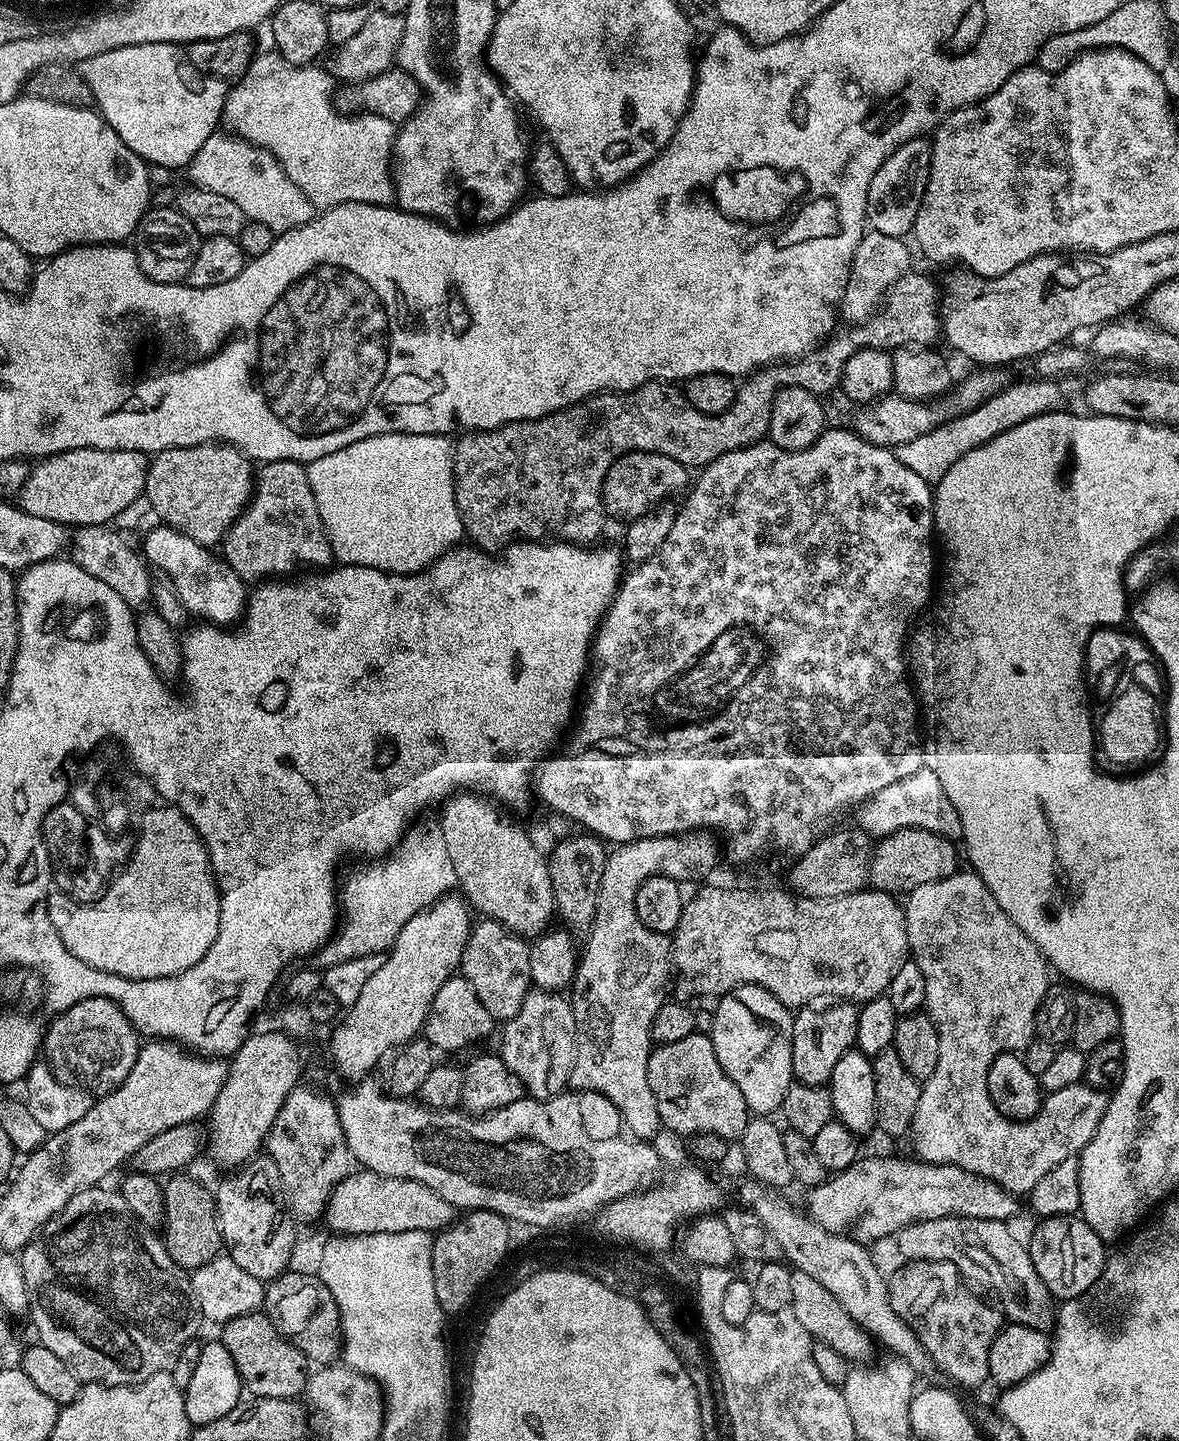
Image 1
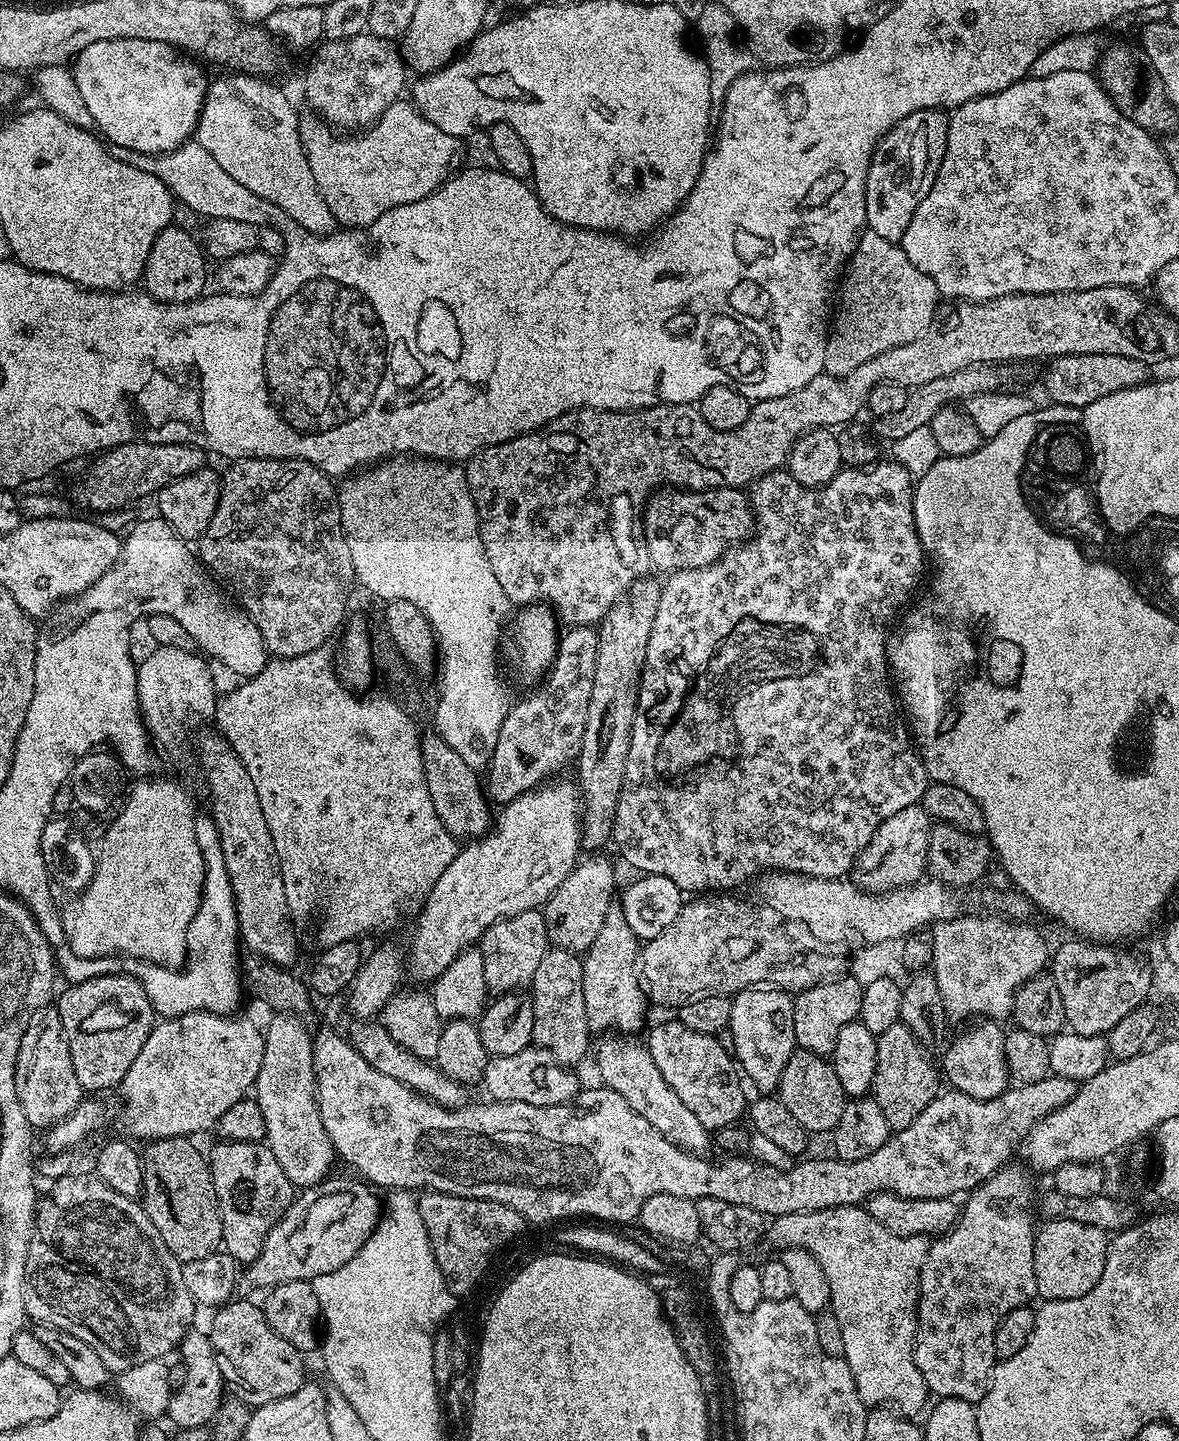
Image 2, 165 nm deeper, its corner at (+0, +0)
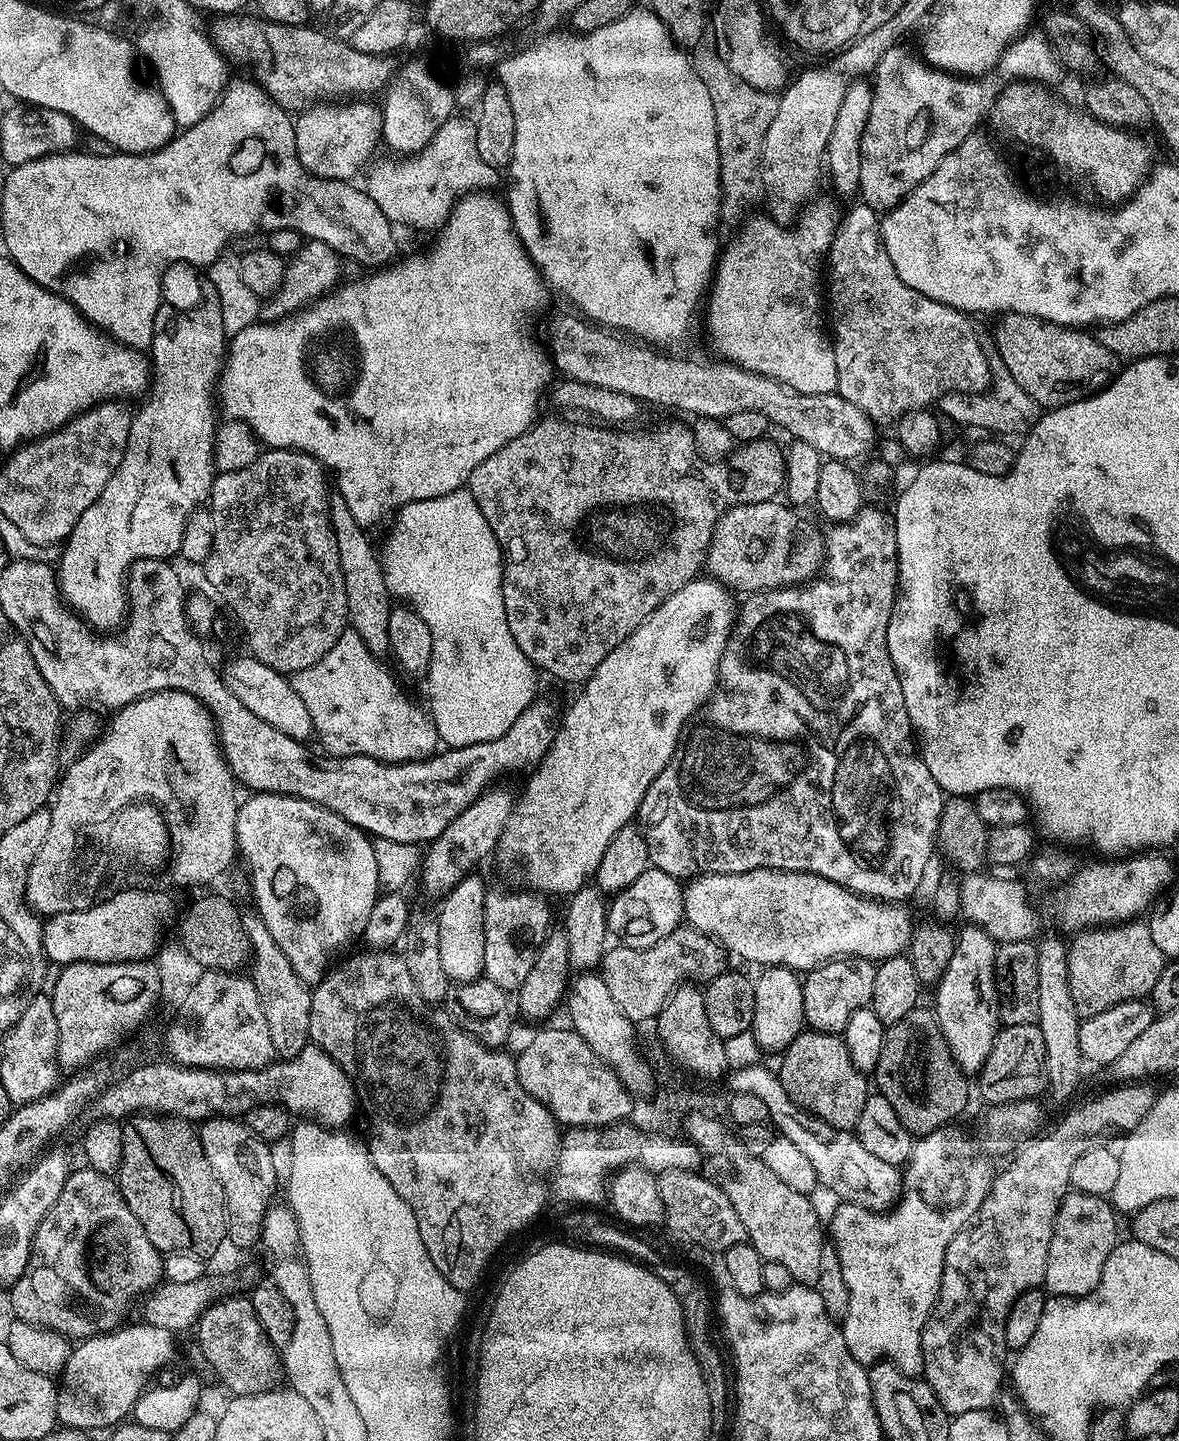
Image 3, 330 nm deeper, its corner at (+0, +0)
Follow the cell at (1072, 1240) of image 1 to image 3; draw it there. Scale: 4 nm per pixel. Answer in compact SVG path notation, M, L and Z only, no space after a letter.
M1072 1190L1064 1197L1050 1234L1050 1254L1046 1254L1043 1287L1052 1296L1089 1296L1100 1285L1106 1258L1110 1258L1118 1242L1116 1219L1116 1209L1103 1196Z

